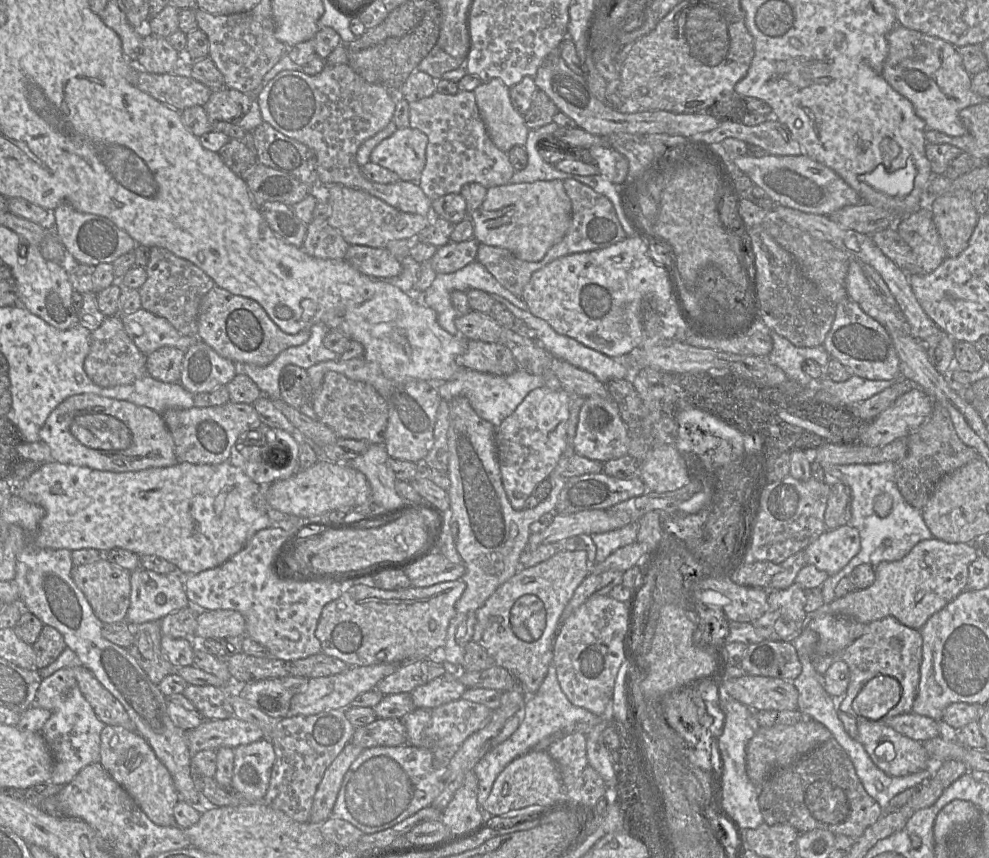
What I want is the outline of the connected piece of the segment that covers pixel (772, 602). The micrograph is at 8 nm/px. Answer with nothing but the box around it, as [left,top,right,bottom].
[753,582,809,642]

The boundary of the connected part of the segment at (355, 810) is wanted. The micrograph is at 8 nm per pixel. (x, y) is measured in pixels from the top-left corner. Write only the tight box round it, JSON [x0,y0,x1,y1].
[331,744,445,834]

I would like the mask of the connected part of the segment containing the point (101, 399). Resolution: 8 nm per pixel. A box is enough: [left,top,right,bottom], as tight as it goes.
[39,393,178,472]

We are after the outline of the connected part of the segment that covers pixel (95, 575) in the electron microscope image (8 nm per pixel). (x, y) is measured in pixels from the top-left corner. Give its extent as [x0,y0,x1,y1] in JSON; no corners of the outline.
[71,556,131,625]

